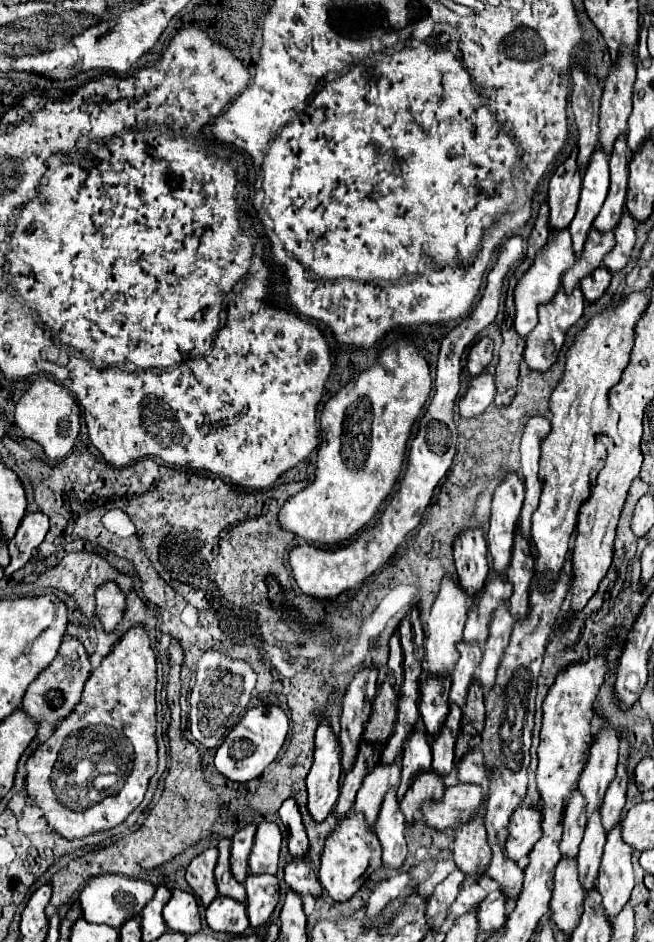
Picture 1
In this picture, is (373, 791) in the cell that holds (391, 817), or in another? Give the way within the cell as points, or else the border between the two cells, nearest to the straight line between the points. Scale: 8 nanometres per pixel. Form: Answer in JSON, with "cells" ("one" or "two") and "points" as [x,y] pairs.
{"cells":"two","points":[[372,828],[379,816],[383,797],[387,794],[387,791],[396,789]]}

